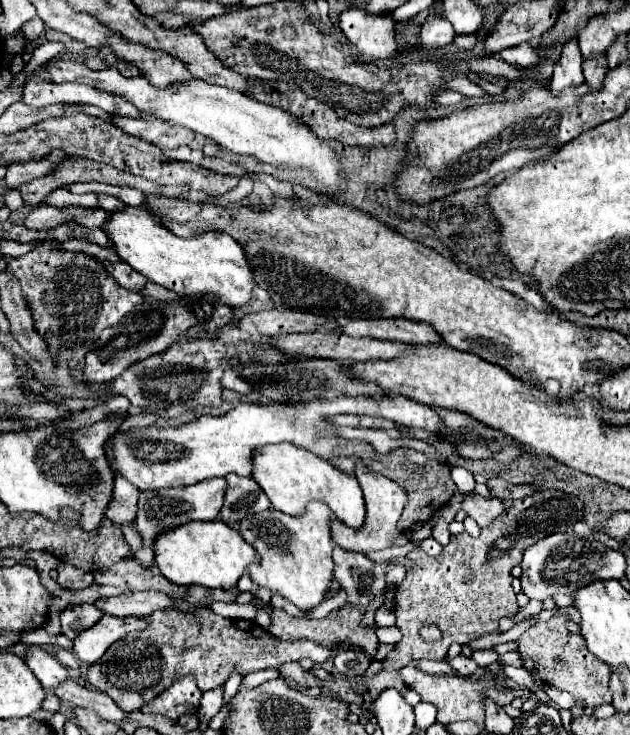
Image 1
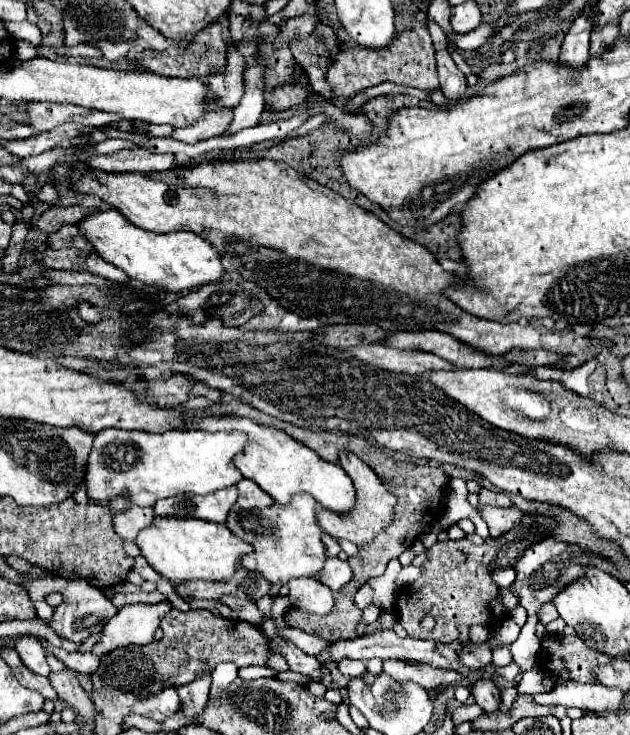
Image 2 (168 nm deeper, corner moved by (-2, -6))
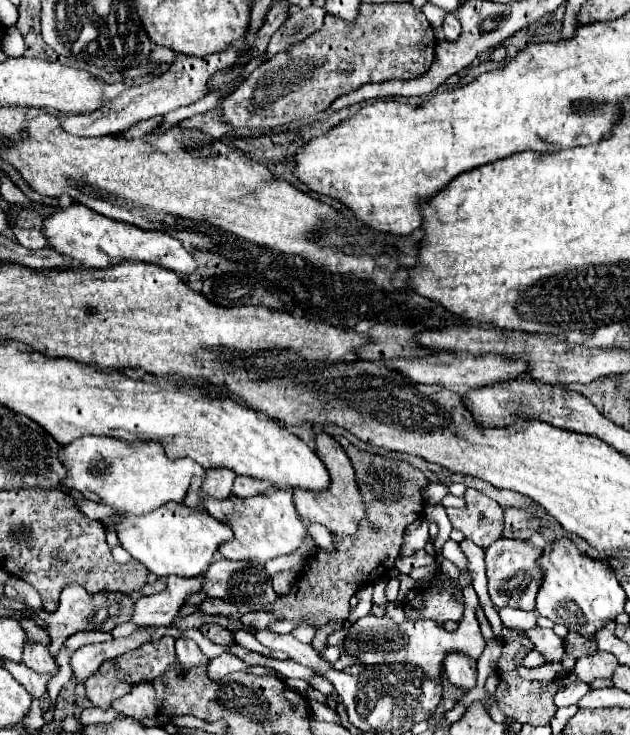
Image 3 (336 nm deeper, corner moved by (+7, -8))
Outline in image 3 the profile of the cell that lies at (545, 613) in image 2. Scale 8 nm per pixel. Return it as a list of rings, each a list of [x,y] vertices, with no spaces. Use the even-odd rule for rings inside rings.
[[[498,608],[498,614],[504,626],[518,628],[518,630],[530,630],[536,626],[536,620],[538,620],[536,612],[522,612],[514,608]]]

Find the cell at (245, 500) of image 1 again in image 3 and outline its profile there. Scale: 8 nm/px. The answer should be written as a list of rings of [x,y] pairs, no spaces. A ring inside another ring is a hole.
[[[238,476],[234,480],[234,486],[232,486],[232,494],[238,498],[250,498],[250,496],[266,494],[268,490],[272,490],[270,482],[254,480],[254,478],[246,478],[246,476]]]

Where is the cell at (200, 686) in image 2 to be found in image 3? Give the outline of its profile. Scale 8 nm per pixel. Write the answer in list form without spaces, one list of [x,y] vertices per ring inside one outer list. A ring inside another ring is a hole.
[[[178,638],[176,640],[176,656],[178,656],[178,662],[180,662],[182,670],[190,670],[194,666],[208,666],[208,662],[210,662],[200,652],[196,642],[194,640],[186,640],[186,638]]]

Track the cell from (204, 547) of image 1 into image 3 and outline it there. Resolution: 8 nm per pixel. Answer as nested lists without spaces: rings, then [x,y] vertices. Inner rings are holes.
[[[168,502],[166,506],[160,506],[144,516],[126,516],[116,532],[122,548],[158,578],[166,578],[170,574],[194,578],[204,574],[212,564],[212,556],[216,554],[218,546],[230,542],[232,538],[232,530],[206,514],[206,510],[190,510],[188,506],[174,502]]]

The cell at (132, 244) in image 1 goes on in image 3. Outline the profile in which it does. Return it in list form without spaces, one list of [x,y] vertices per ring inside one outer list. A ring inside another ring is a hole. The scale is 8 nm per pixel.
[[[78,202],[60,210],[58,214],[44,218],[42,232],[48,238],[50,246],[54,246],[54,250],[68,254],[70,258],[90,268],[106,268],[106,266],[116,266],[122,260],[134,260],[134,262],[146,262],[146,264],[168,268],[178,276],[188,276],[198,270],[196,260],[182,246],[178,238],[172,238],[166,232],[138,230],[136,226],[102,218],[102,214],[94,214],[94,210]]]

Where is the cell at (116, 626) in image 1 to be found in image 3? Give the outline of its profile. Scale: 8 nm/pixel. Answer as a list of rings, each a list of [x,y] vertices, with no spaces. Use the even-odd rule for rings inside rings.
[[[168,576],[166,590],[154,596],[142,596],[134,602],[134,610],[130,622],[138,628],[142,626],[170,626],[176,618],[178,610],[184,606],[186,596],[192,592],[200,592],[202,576],[198,578],[178,578]]]

